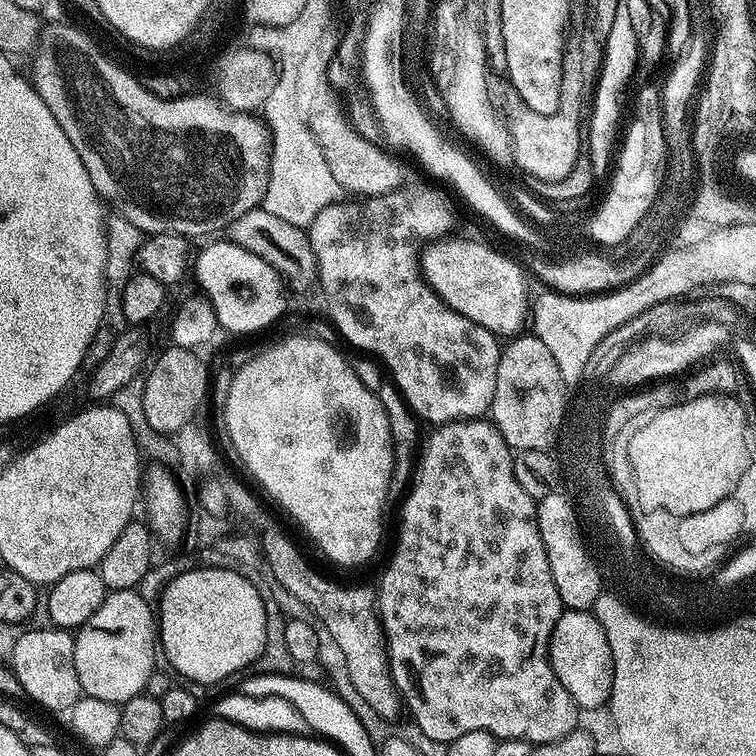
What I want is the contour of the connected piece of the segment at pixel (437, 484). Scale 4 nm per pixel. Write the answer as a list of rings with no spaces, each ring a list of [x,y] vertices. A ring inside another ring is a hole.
[[[477,418],[475,420],[455,420],[449,424],[439,425],[435,429],[436,432],[427,440],[422,448],[422,455],[418,460],[418,471],[415,473],[414,479],[411,481],[410,487],[402,501],[402,511],[399,513],[400,520],[400,541],[396,544],[396,553],[392,556],[392,561],[388,564],[388,569],[384,572],[384,577],[380,580],[380,588],[378,587],[378,615],[380,624],[384,628],[384,643],[388,645],[388,668],[392,672],[392,681],[396,683],[396,691],[399,692],[403,707],[408,708],[408,712],[412,715],[411,723],[422,730],[422,734],[426,734],[426,738],[436,740],[440,744],[448,745],[454,738],[462,738],[462,734],[470,734],[470,730],[486,730],[490,734],[494,734],[500,740],[526,740],[529,745],[549,744],[555,740],[560,740],[566,734],[570,734],[581,723],[581,709],[577,708],[574,698],[570,698],[566,686],[562,686],[562,682],[558,682],[558,678],[552,669],[552,663],[548,661],[548,643],[552,640],[552,631],[558,622],[558,618],[566,609],[562,598],[558,598],[558,586],[554,586],[554,578],[550,574],[550,558],[546,558],[546,546],[542,546],[542,534],[538,530],[538,518],[536,517],[537,501],[532,499],[530,494],[526,494],[526,490],[522,490],[522,486],[518,486],[518,478],[514,478],[514,470],[512,469],[513,449],[508,447],[508,443],[502,438],[502,434],[496,429],[495,424],[488,418]]]

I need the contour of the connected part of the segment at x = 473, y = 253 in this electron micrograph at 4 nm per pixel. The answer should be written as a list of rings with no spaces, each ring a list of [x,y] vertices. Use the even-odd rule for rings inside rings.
[[[438,238],[423,247],[419,262],[424,280],[456,313],[478,322],[480,326],[499,337],[510,338],[517,335],[523,329],[523,322],[525,325],[527,321],[530,306],[530,296],[526,294],[526,282],[520,270],[521,265],[515,259],[508,264],[508,256],[505,253],[500,254],[486,244],[468,238],[450,239],[452,238]]]

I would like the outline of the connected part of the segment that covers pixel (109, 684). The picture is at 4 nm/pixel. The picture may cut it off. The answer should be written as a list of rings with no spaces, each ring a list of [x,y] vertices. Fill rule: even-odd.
[[[127,588],[121,592],[109,591],[102,606],[75,633],[74,664],[78,670],[80,691],[83,695],[102,698],[103,701],[122,705],[130,698],[141,695],[147,689],[150,674],[157,667],[158,624],[154,619],[154,608],[140,597],[139,591]]]

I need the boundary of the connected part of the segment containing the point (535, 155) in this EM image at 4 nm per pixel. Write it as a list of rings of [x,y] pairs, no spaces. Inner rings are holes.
[[[573,79],[563,82],[561,95],[561,111],[554,114],[537,114],[530,106],[517,103],[516,112],[508,112],[502,116],[502,123],[508,130],[511,140],[512,159],[519,162],[519,171],[523,174],[548,176],[548,180],[556,180],[556,176],[564,176],[568,172],[568,164],[572,164],[572,156],[576,156],[576,116],[586,112],[586,95],[577,88]],[[561,154],[559,158],[552,158]]]

